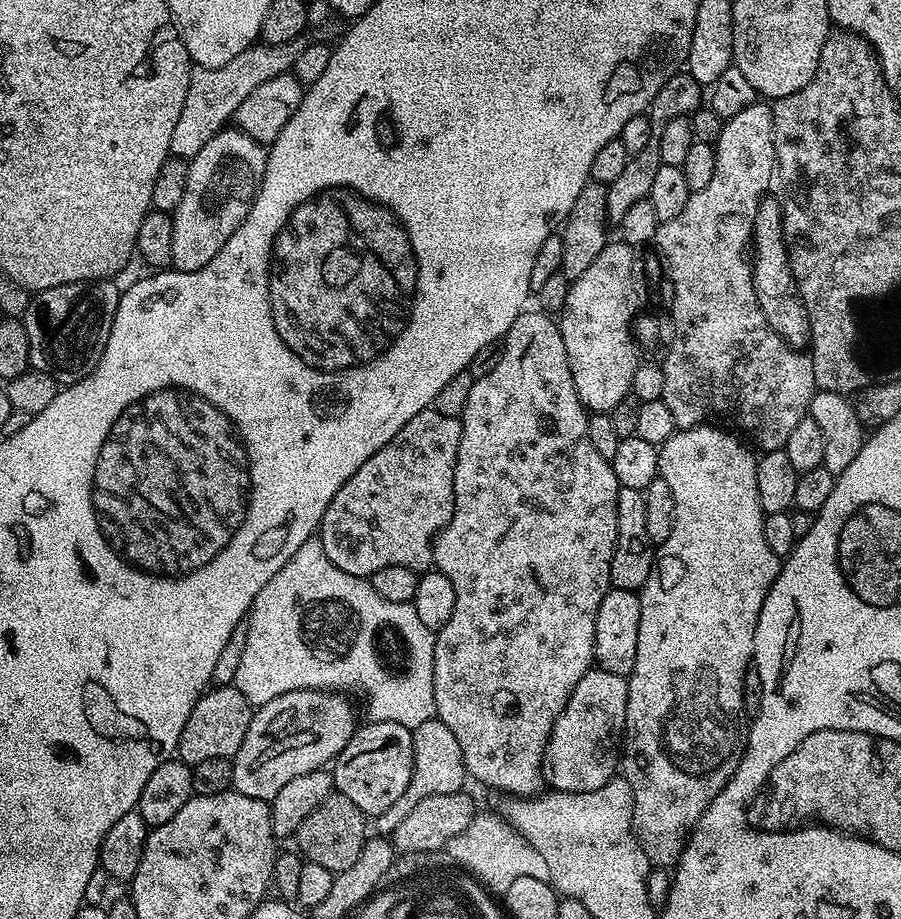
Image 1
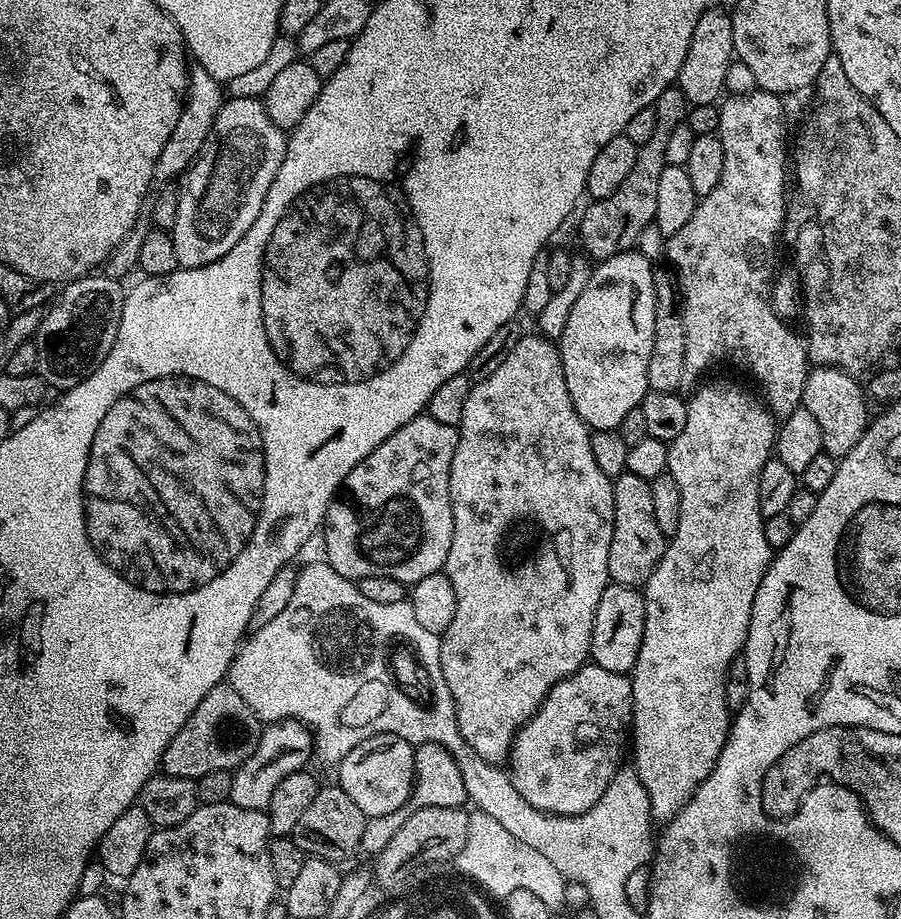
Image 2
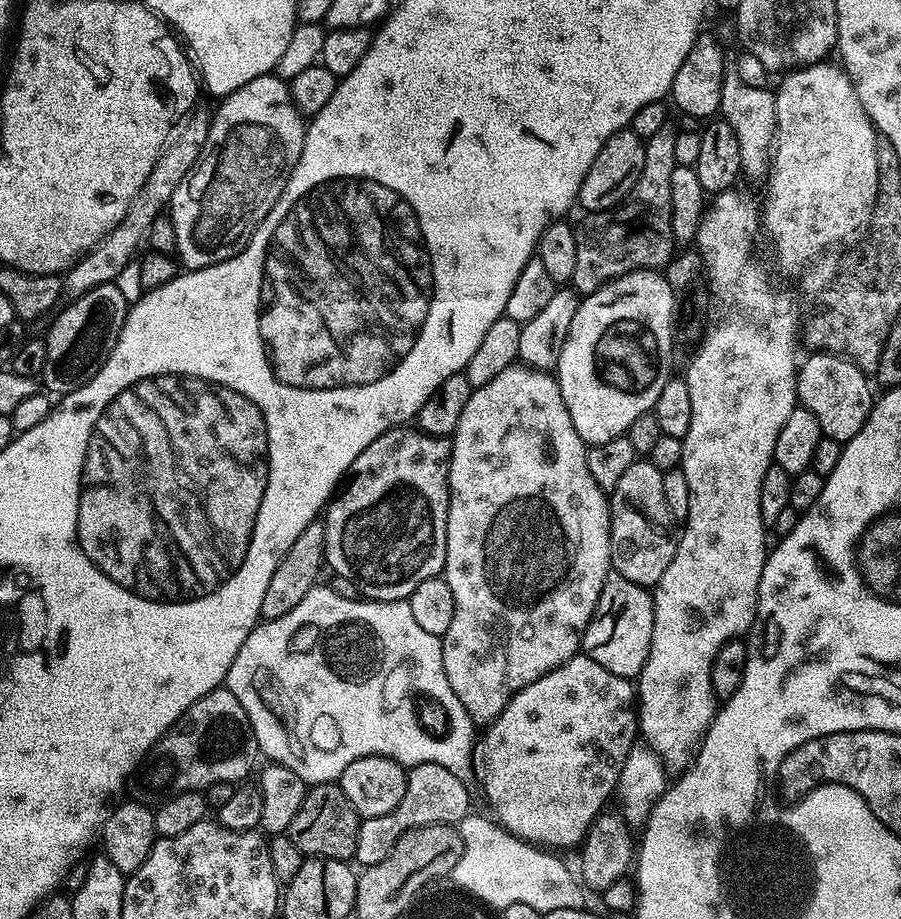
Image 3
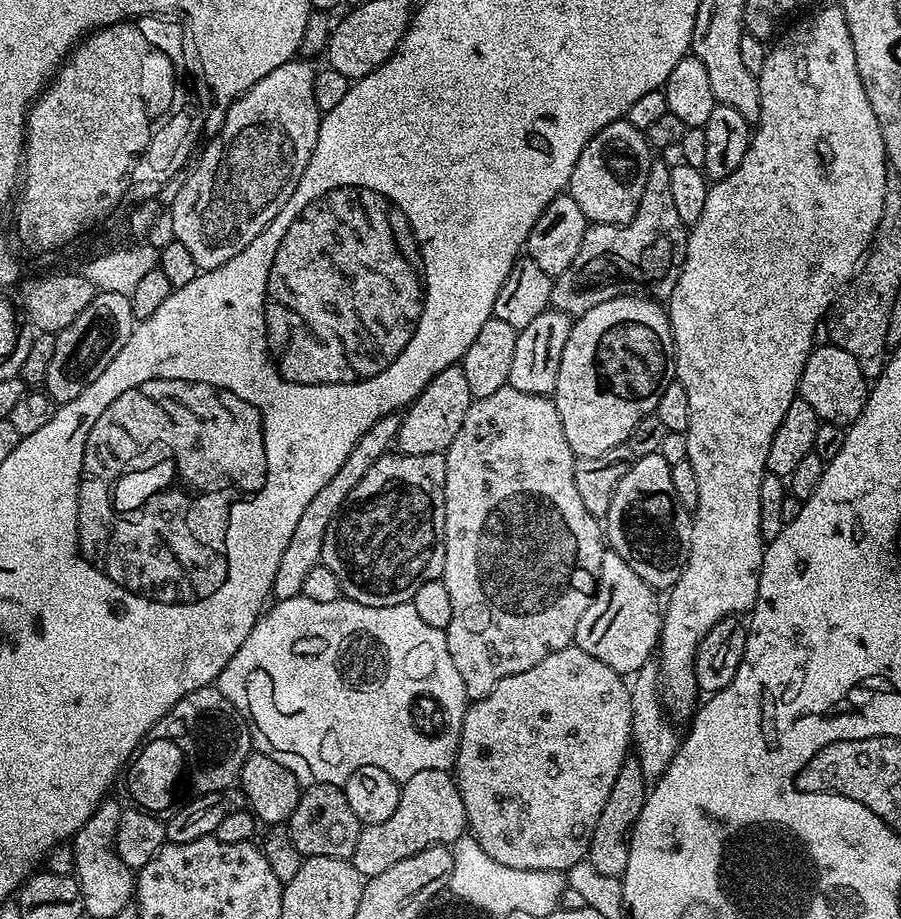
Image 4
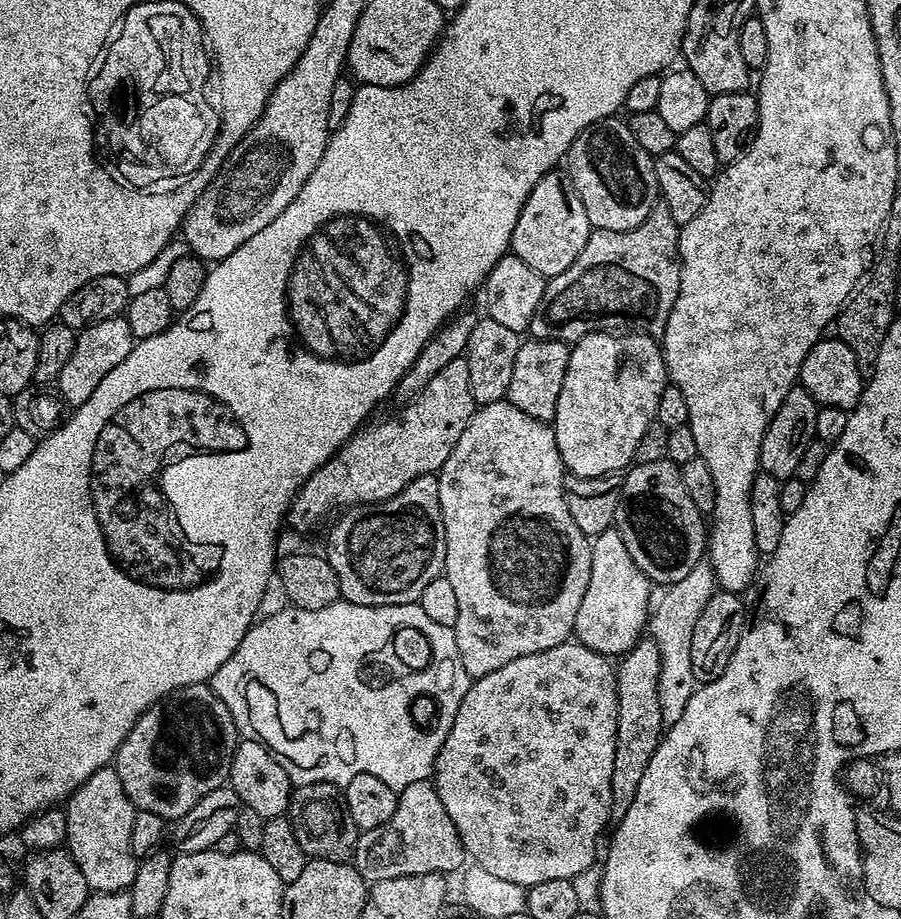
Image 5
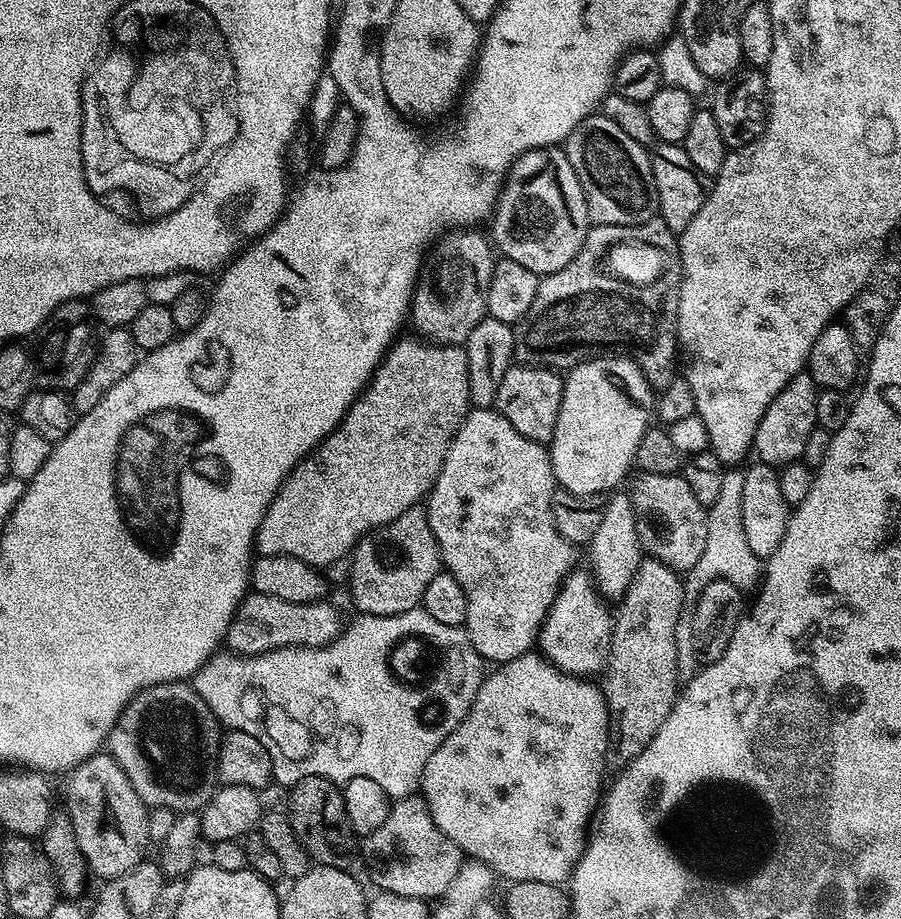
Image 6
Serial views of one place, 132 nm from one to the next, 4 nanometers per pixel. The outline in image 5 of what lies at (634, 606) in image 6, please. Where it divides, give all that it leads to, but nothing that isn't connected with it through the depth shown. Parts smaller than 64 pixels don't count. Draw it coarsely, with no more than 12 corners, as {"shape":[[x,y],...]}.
{"shape":[[642,638],[615,665],[612,803],[634,802],[666,731],[662,658]]}

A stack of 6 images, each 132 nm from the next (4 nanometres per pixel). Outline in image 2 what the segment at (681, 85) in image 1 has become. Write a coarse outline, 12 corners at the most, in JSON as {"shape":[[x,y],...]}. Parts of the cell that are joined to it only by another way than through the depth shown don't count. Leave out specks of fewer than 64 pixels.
{"shape":[[662,90],[630,175],[580,220],[583,255],[633,251],[655,221],[666,141],[690,105]]}

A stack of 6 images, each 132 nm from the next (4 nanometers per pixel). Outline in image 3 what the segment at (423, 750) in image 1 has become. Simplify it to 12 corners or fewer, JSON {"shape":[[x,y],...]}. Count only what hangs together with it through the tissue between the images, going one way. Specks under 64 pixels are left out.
{"shape":[[413,764],[402,802],[360,821],[355,863],[374,866],[412,828],[459,825],[469,785]]}

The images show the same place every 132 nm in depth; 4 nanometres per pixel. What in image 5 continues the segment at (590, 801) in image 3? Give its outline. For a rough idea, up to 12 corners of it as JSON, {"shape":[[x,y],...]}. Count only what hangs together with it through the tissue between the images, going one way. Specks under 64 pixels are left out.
{"shape":[[613,661],[475,677],[440,743],[465,853],[525,890],[597,863]]}

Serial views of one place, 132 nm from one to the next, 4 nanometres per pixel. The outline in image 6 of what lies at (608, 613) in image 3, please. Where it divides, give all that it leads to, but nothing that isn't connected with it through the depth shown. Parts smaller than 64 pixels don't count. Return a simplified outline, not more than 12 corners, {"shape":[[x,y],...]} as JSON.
{"shape":[[616,490],[586,551],[600,595],[623,597],[642,559],[631,495]]}

